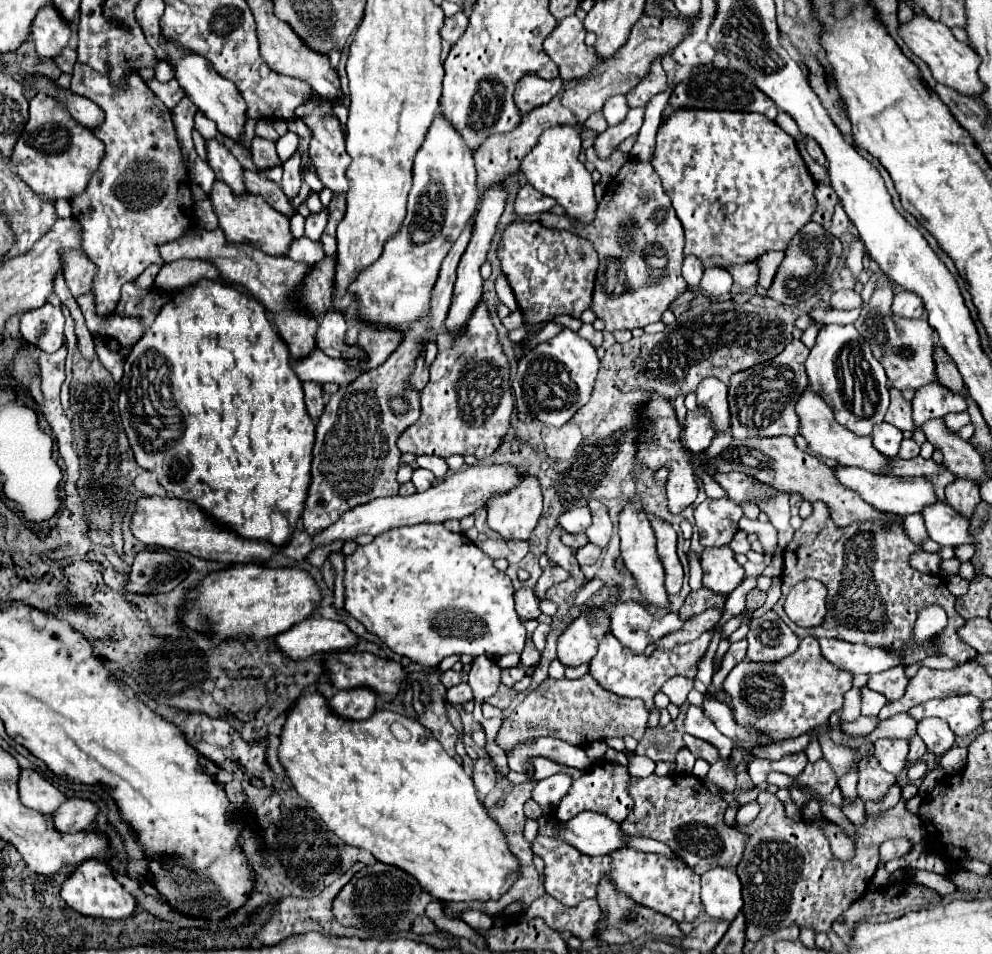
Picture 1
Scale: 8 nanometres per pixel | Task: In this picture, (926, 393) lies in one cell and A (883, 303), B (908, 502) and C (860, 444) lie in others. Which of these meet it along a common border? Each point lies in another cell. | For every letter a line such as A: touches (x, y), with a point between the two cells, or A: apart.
A: touches (925, 385)
B: apart
C: apart

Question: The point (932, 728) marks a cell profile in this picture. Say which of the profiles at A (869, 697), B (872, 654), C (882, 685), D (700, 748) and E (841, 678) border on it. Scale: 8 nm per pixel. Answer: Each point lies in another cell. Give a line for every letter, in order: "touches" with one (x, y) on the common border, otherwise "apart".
A: apart
B: apart
C: apart
D: apart
E: apart

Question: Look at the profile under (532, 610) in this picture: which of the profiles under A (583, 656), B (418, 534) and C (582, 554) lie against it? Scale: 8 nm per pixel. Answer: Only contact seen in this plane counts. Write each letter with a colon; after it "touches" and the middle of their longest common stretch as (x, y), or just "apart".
A: apart
B: touches (516, 610)
C: apart

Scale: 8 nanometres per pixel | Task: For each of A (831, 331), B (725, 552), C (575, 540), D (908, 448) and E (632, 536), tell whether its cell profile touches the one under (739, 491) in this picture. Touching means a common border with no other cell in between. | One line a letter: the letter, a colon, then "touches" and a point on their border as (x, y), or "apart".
A: apart
B: apart
C: apart
D: apart
E: apart

